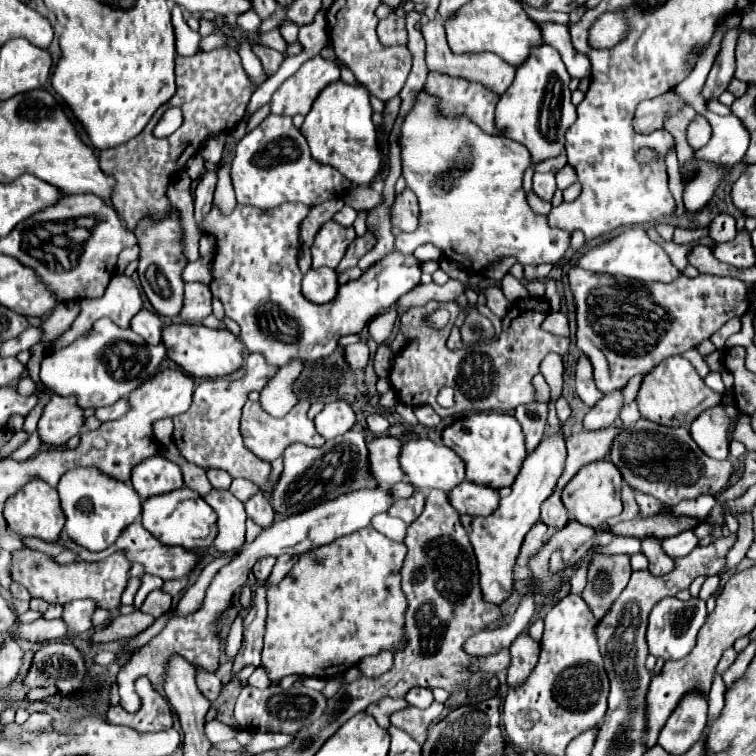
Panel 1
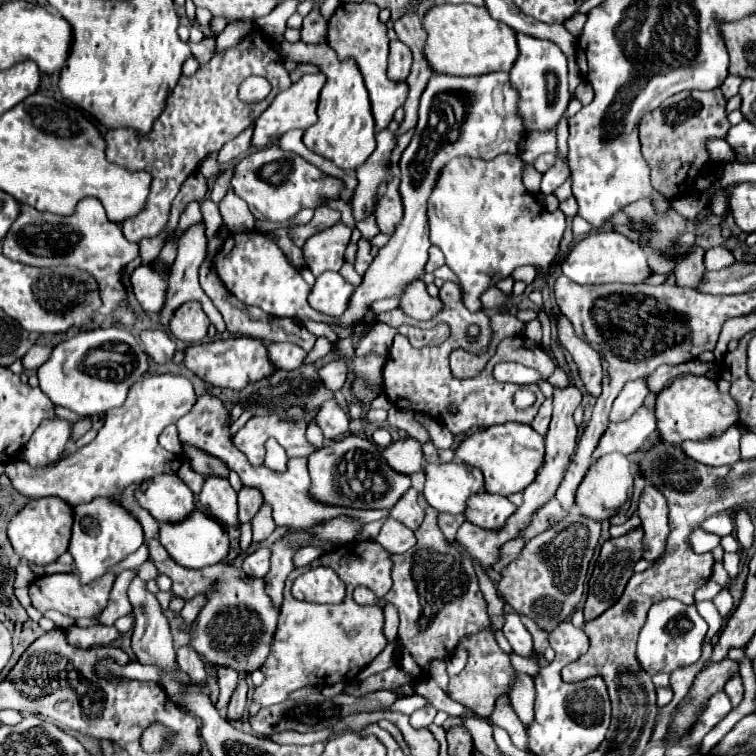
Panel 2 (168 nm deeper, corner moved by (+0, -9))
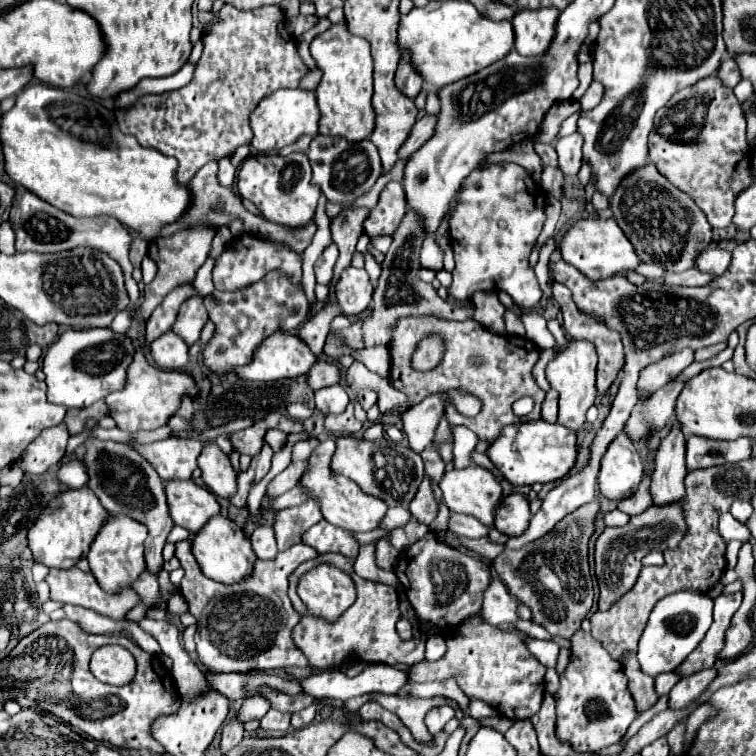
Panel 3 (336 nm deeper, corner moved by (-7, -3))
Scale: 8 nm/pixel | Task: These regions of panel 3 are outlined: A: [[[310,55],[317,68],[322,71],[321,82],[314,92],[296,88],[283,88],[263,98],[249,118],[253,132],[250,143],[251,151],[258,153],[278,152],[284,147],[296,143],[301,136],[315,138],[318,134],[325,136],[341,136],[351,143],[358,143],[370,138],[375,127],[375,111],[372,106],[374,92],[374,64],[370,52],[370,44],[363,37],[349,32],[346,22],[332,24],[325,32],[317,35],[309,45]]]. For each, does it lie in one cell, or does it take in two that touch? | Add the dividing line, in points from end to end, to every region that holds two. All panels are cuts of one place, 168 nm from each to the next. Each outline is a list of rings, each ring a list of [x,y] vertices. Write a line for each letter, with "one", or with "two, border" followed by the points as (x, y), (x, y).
A: two, border (314, 92), (319, 112), (317, 122), (319, 133)

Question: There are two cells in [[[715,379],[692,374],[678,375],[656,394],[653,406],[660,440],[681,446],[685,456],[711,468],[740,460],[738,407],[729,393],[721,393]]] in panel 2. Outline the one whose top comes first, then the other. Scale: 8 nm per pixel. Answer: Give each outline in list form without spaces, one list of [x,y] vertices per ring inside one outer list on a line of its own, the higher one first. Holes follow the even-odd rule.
[[[684,374],[664,385],[653,406],[660,440],[681,446],[684,441],[719,436],[727,427],[737,424],[739,410],[734,399],[729,393],[721,393],[715,381],[708,376]]]
[[[738,424],[727,427],[719,436],[710,436],[704,440],[689,440],[681,444],[685,456],[699,461],[711,468],[733,465],[740,460]]]

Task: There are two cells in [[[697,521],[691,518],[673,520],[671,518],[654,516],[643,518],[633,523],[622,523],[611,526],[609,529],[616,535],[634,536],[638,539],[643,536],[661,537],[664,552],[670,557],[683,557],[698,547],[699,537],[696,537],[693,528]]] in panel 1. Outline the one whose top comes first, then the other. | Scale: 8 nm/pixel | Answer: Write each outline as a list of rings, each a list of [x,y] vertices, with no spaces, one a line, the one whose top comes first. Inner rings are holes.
[[[654,516],[651,518],[643,518],[633,523],[622,523],[618,526],[611,526],[609,529],[616,535],[626,535],[628,537],[634,536],[638,539],[643,536],[653,536],[668,538],[668,536],[677,536],[677,533],[682,532],[684,529],[693,529],[697,525],[697,521],[691,518],[682,518],[673,520],[671,518]]]
[[[684,529],[677,536],[668,536],[663,539],[664,552],[670,557],[683,557],[698,547],[699,537],[696,537],[693,529]]]

